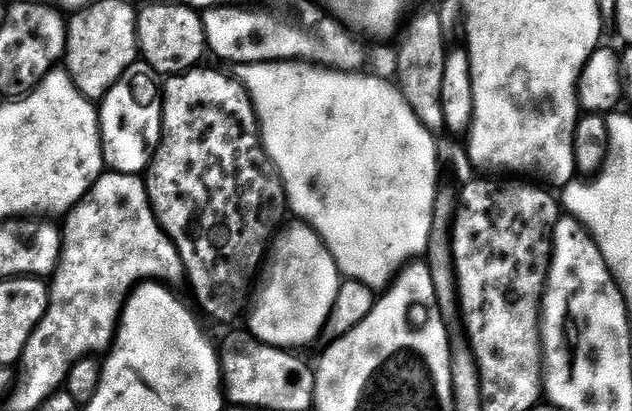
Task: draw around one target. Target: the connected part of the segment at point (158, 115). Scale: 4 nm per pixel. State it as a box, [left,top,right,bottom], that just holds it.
[98,64,163,175]

